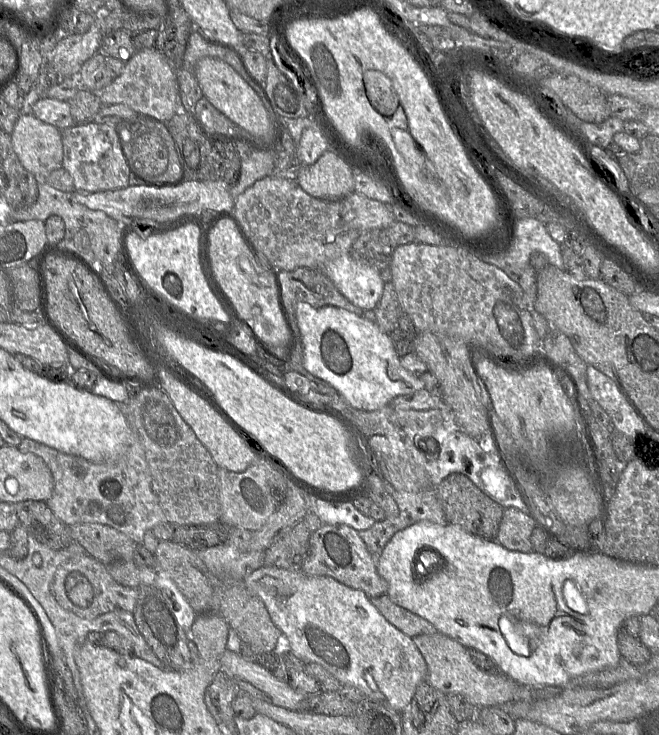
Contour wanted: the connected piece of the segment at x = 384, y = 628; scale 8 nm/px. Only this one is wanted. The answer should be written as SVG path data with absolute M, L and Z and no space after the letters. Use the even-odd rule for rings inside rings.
M262 566L243 579L246 587L264 603L274 625L285 637L285 646L303 662L315 662L328 670L341 684L352 686L369 699L386 702L391 708L402 713L410 703L417 686L426 681L427 665L413 639L392 625L372 604L370 597L362 590L351 588L329 576L307 576L299 568L278 568Z

